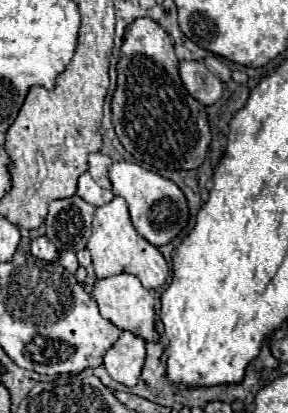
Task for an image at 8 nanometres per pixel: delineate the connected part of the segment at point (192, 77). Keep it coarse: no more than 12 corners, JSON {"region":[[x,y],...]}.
{"region":[[181,62],[179,74],[201,104],[215,104],[223,82],[203,62]]}

